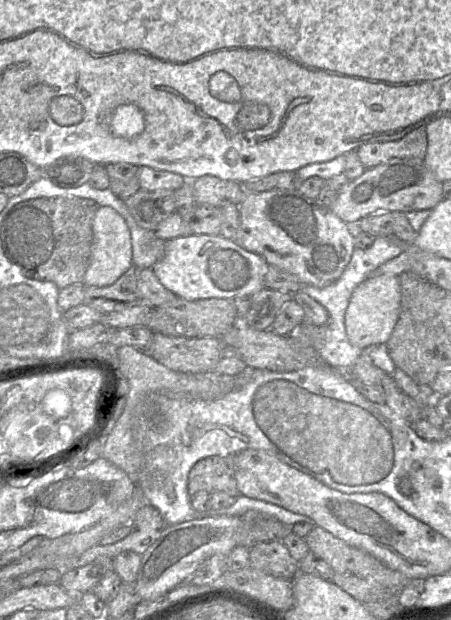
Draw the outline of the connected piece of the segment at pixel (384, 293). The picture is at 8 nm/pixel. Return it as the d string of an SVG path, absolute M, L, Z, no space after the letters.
M369 276L358 284L349 299L344 316L346 335L350 343L361 350L371 345L386 344L399 319L401 288L398 276Z

